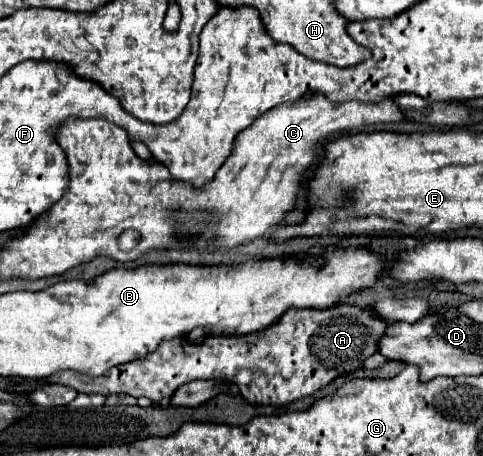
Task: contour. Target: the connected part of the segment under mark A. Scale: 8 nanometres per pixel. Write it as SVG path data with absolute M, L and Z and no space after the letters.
M334 305L328 309L288 309L268 329L240 335L220 337L206 335L200 343L176 337L160 341L156 351L148 357L128 361L128 365L116 365L100 377L84 377L82 373L60 371L42 383L66 385L78 393L100 393L104 397L112 393L126 393L132 397L148 397L160 401L172 397L172 393L194 379L222 379L238 385L242 397L250 403L286 405L294 399L312 395L328 385L332 379L356 371L362 361L378 351L378 341L388 327L370 309L354 305Z

